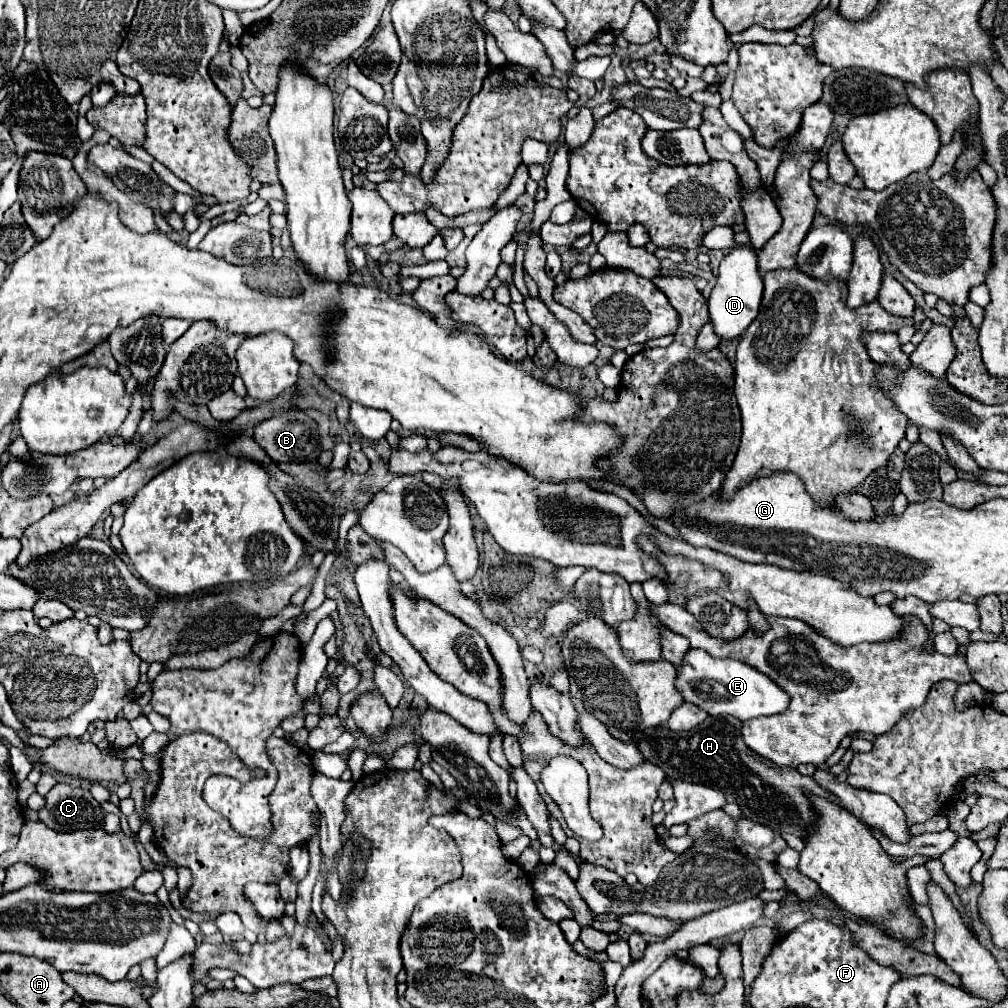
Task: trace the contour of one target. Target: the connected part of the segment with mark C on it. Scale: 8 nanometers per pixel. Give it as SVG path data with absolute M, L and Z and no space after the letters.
M56 783L44 799L46 805L38 811L38 817L44 825L60 833L92 829L106 817L100 803L90 795L90 791L78 785Z

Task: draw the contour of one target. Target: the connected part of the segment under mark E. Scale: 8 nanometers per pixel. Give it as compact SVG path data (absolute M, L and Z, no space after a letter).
M692 649L686 655L686 665L680 665L676 685L682 691L684 701L698 705L710 715L732 715L740 721L778 715L790 705L790 695L780 689L770 677L764 677L764 673L760 673L758 669L738 659L716 659L698 649Z

